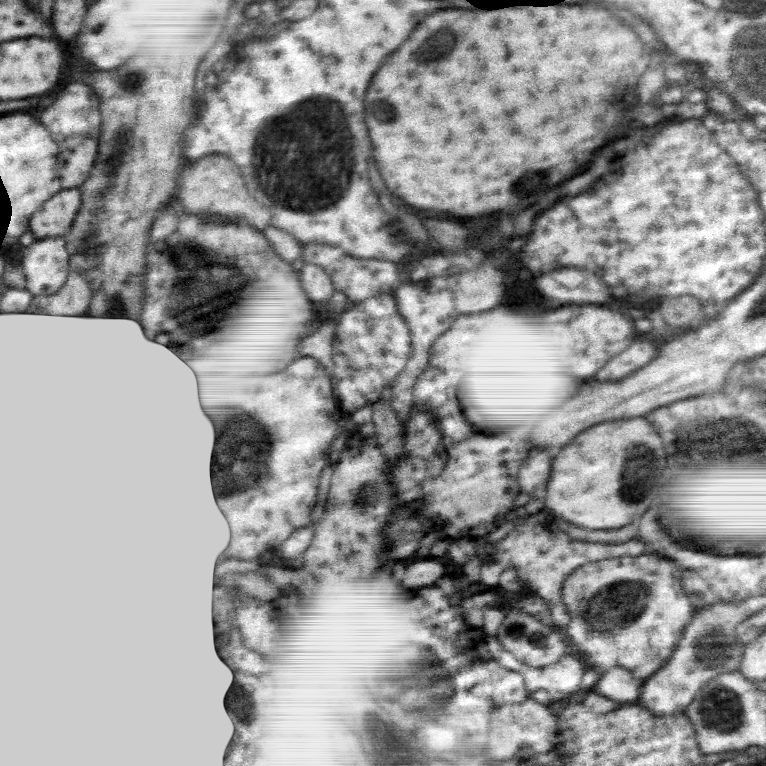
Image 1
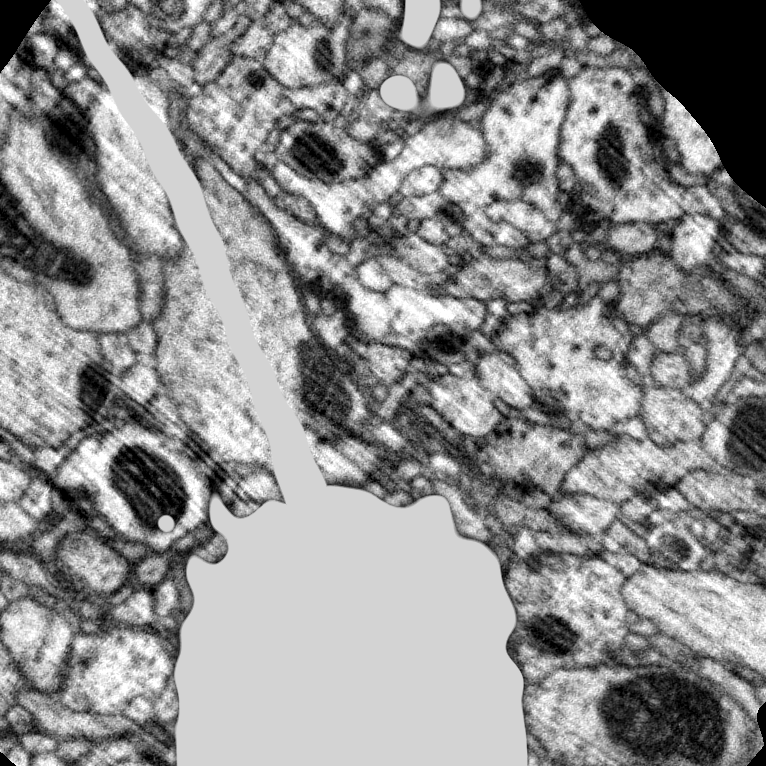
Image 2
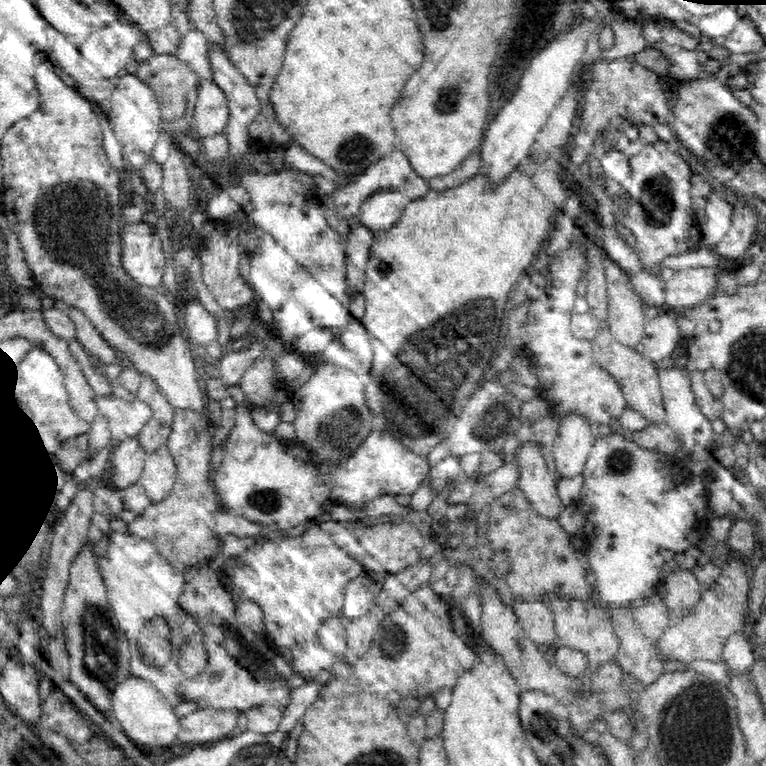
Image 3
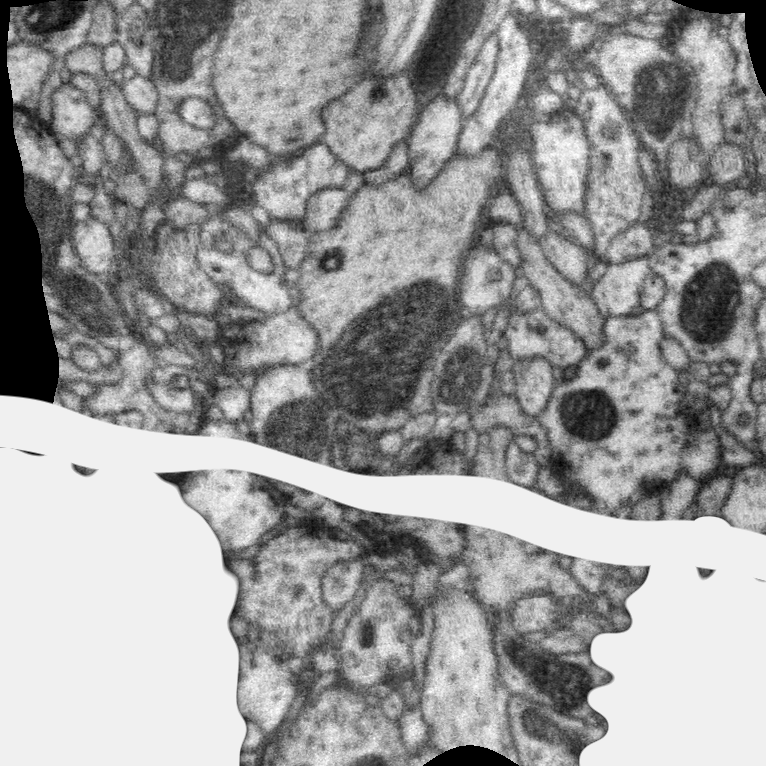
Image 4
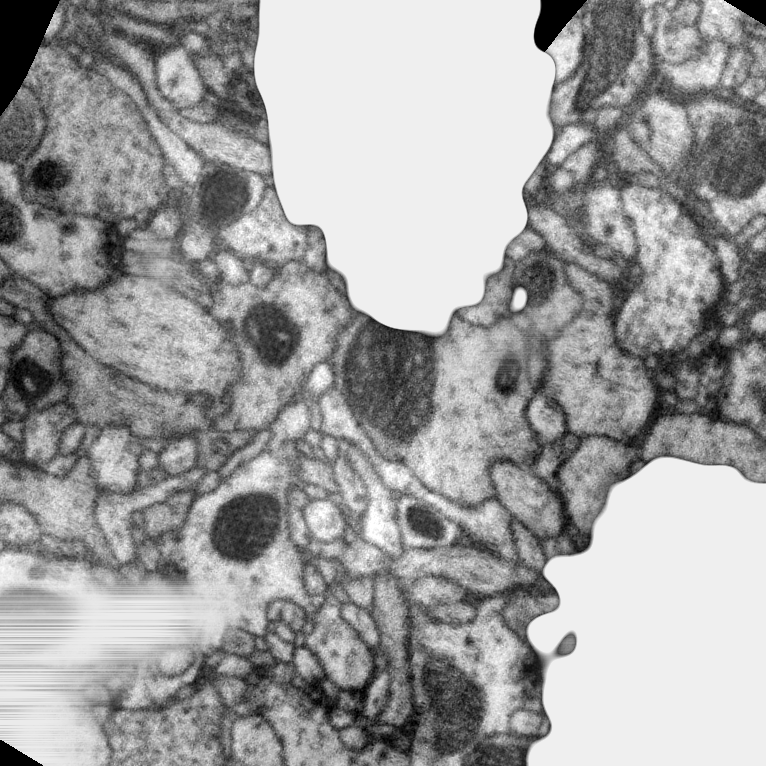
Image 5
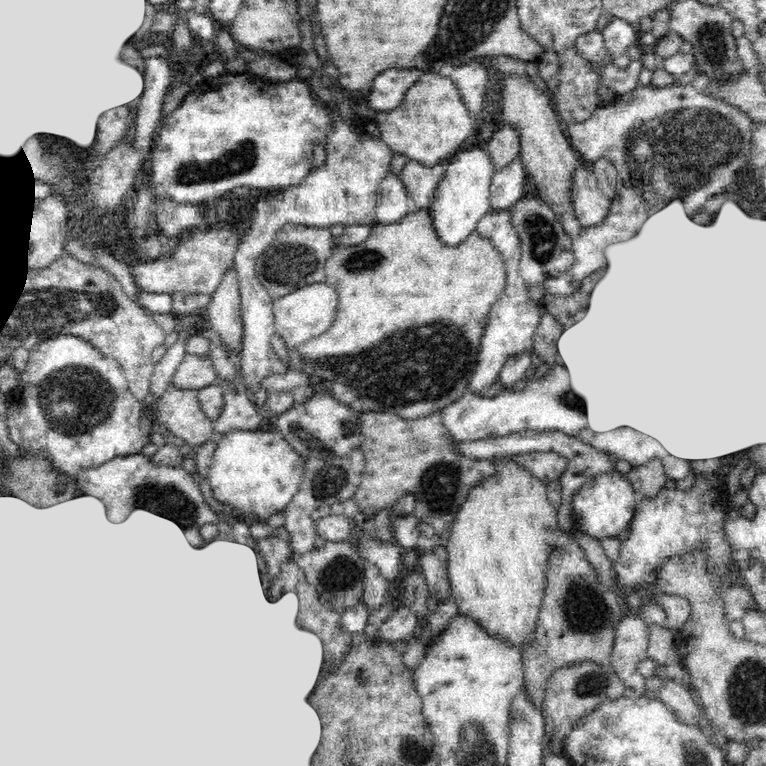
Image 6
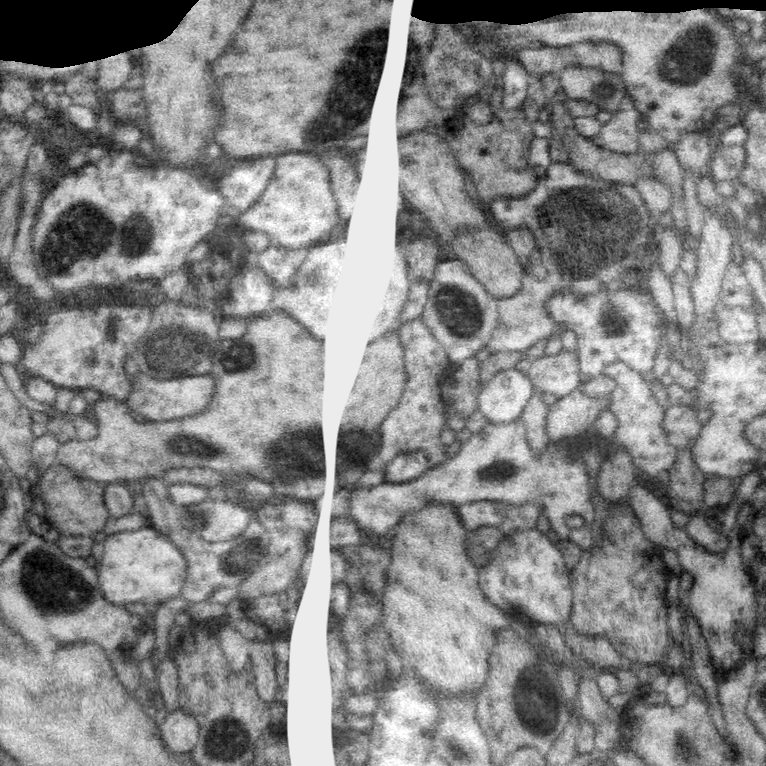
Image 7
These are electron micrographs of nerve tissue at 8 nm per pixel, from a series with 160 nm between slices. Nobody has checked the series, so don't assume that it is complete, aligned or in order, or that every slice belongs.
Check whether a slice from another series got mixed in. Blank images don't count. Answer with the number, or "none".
1

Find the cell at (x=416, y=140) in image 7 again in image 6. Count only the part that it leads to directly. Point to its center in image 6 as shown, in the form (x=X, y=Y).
(x=546, y=153)

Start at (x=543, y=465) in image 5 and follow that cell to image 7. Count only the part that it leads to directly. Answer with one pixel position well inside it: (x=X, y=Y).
(x=281, y=264)

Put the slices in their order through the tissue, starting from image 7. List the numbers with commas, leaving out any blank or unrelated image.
7, 6, 5, 4, 3, 2

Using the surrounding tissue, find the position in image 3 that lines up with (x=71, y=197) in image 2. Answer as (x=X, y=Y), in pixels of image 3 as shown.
(x=499, y=38)

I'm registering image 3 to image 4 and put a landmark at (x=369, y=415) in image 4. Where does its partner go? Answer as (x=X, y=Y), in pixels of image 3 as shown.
(x=407, y=436)

